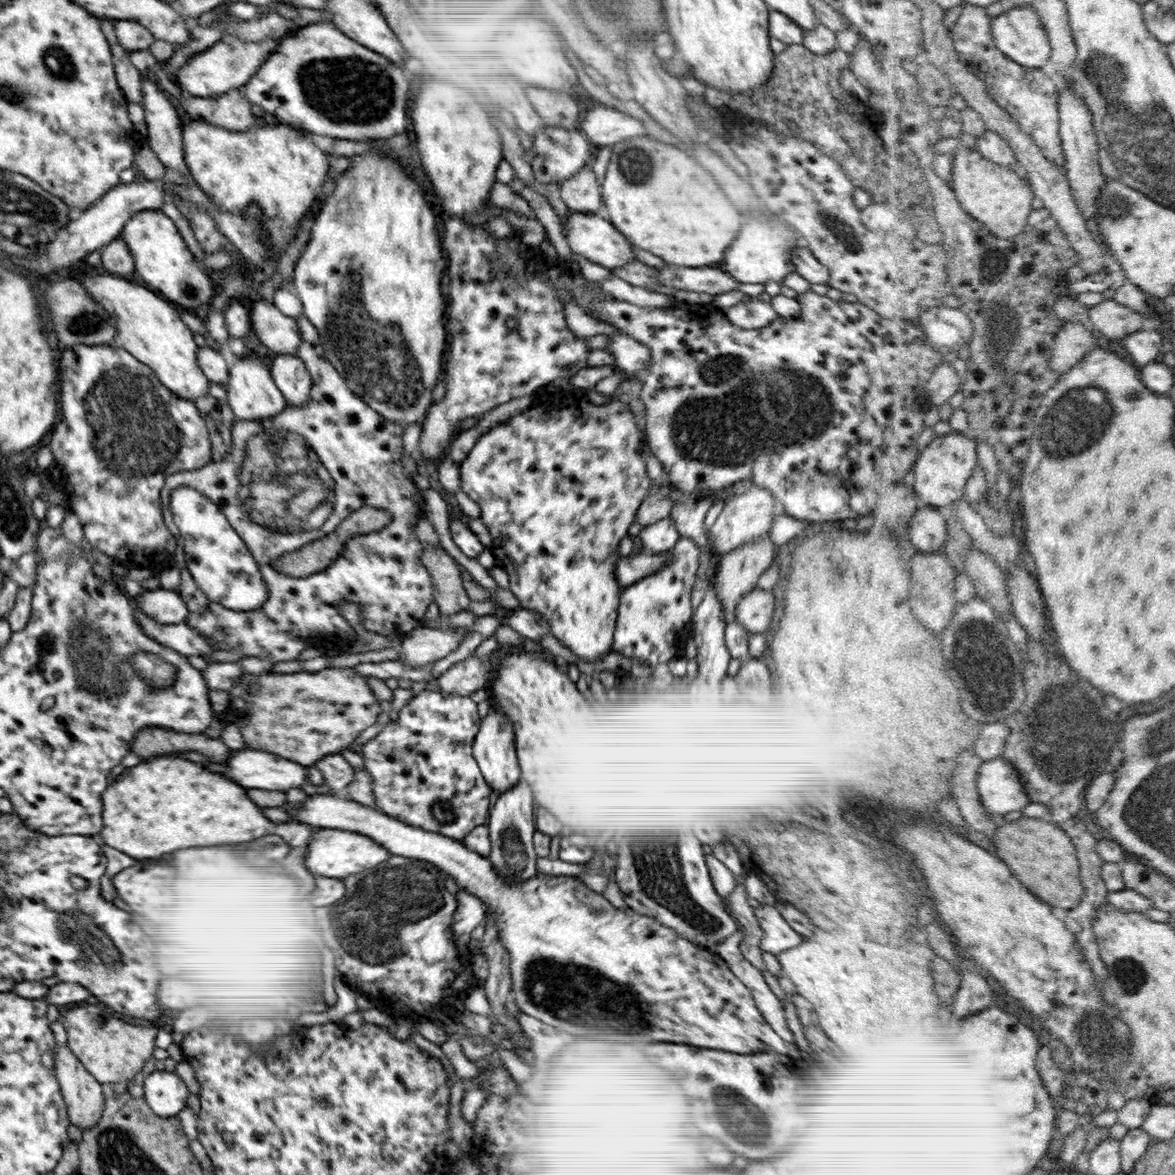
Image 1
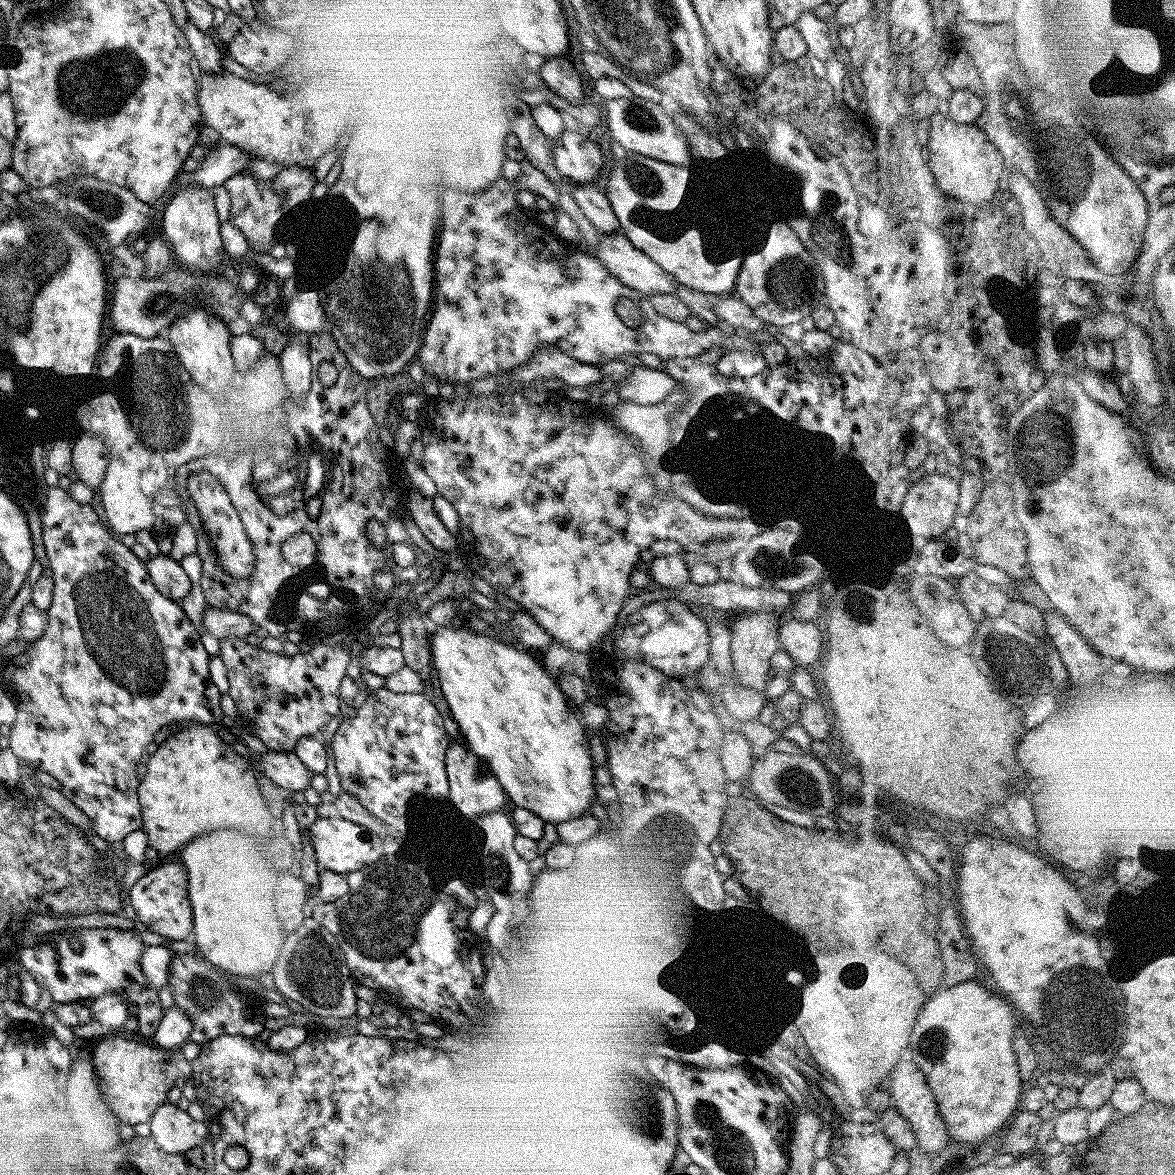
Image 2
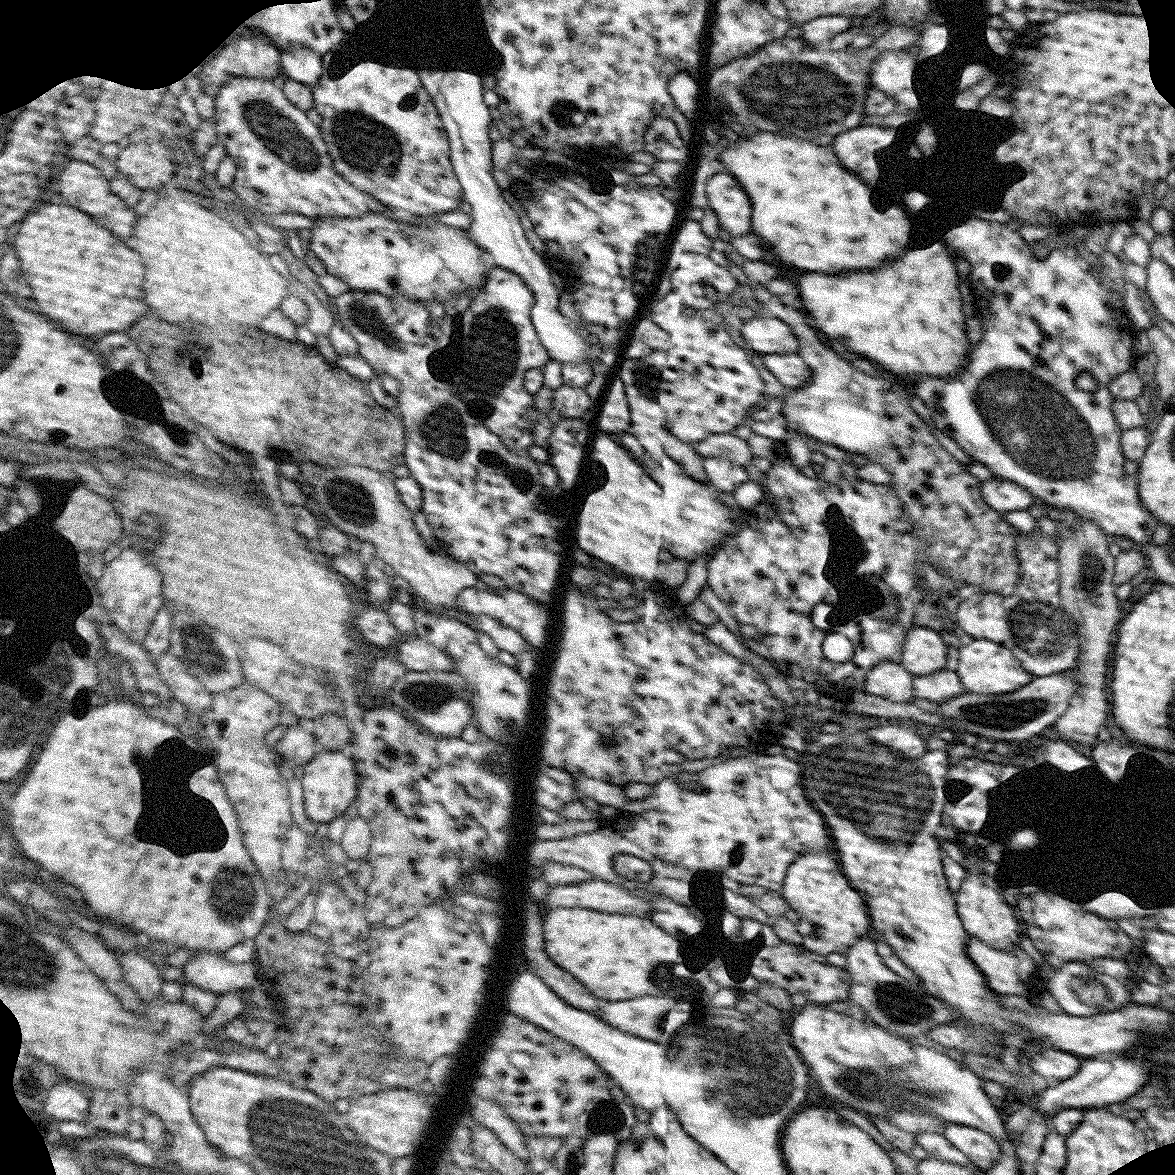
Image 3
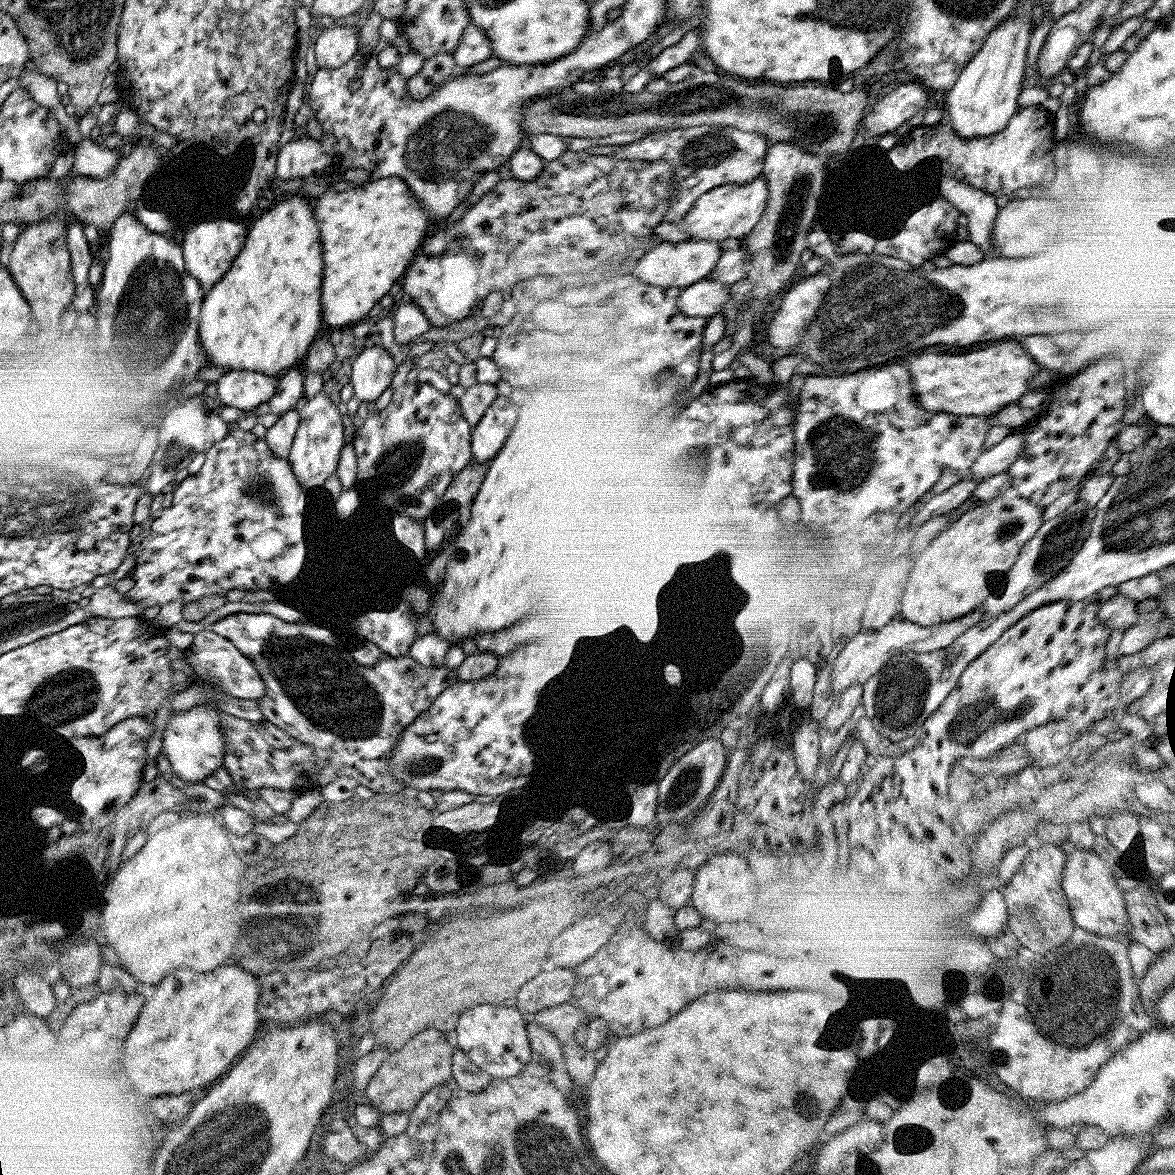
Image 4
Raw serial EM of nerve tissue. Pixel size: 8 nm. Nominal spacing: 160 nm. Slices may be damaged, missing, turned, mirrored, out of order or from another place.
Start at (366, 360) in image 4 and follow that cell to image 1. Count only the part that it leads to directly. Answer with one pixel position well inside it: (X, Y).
(258, 771)

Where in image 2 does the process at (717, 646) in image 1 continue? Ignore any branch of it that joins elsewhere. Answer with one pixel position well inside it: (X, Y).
(737, 756)

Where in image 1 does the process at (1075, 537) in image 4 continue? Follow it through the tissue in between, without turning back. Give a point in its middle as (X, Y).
(605, 127)

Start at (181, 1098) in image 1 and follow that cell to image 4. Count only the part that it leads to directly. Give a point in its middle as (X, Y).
(0, 312)

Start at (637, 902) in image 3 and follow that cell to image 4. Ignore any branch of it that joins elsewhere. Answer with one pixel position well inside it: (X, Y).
(883, 602)

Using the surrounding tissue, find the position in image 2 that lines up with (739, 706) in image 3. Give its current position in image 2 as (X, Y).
(446, 429)

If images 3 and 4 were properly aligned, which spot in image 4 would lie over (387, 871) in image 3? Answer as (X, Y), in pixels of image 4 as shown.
(808, 841)

